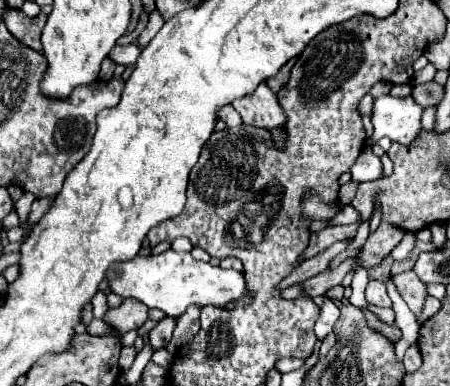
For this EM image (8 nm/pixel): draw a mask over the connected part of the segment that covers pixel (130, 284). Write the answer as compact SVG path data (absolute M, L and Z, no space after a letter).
M167 250L159 256L135 256L133 260L119 262L111 266L107 272L111 290L123 298L135 298L143 302L147 308L159 308L167 316L181 316L191 304L203 306L217 306L225 308L229 302L243 300L247 292L245 272L225 270L221 266L211 266L207 262L195 260L191 254Z

